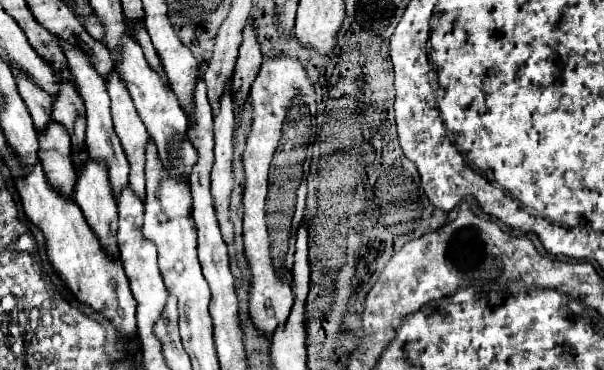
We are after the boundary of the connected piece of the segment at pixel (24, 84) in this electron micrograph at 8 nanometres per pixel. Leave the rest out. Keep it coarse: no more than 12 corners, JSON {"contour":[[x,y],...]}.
{"contour":[[16,78],[16,86],[34,120],[44,132],[52,122],[52,96],[32,80]]}

